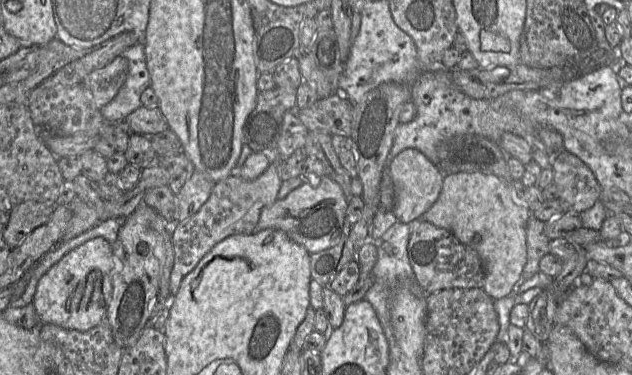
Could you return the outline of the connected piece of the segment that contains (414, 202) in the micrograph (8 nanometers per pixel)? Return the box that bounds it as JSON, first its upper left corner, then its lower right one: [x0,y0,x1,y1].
[389,148,445,223]

